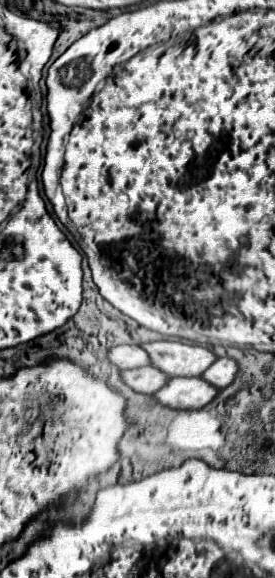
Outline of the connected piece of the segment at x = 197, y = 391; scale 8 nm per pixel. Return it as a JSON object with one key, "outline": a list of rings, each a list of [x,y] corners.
{"outline":[[[169,378],[153,398],[167,408],[175,410],[197,410],[217,396],[217,388],[203,382],[203,378]]]}

